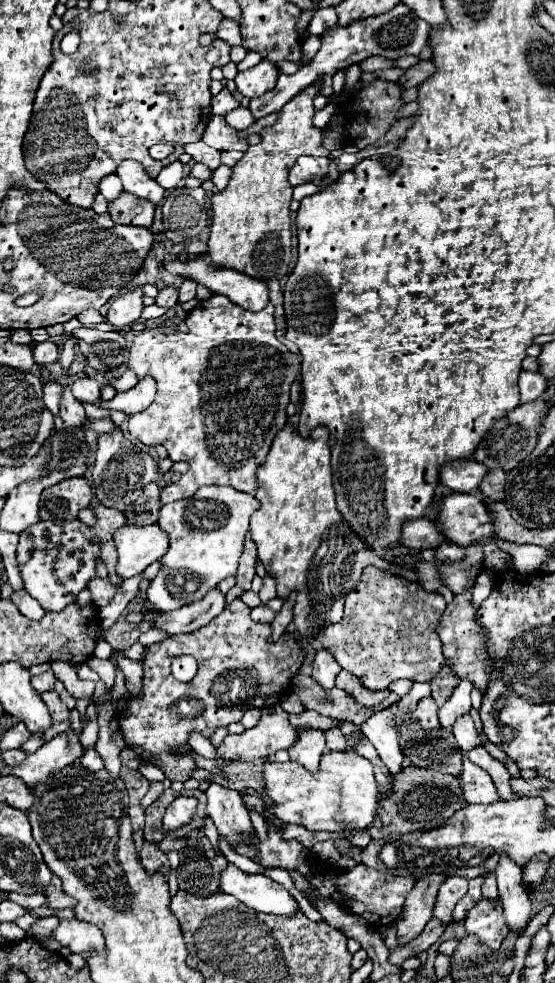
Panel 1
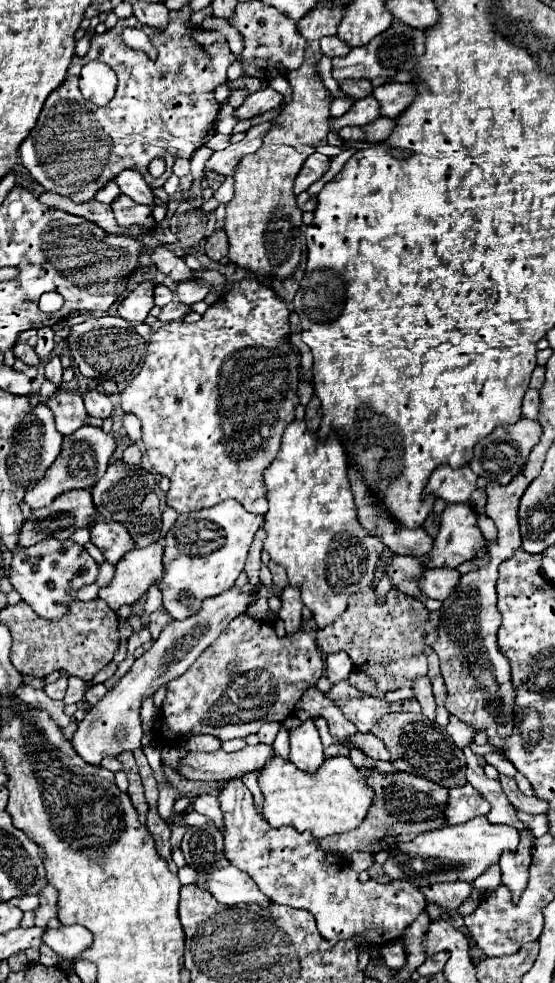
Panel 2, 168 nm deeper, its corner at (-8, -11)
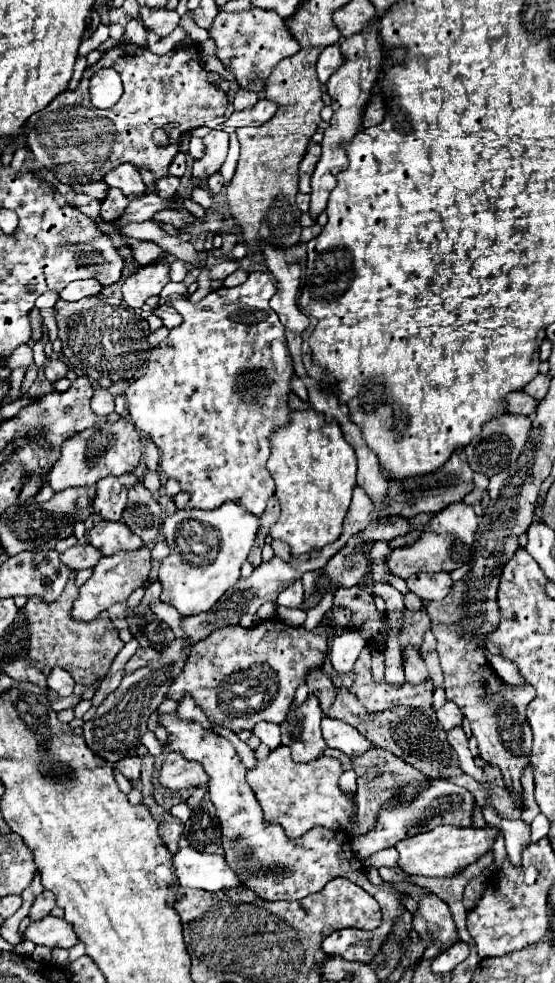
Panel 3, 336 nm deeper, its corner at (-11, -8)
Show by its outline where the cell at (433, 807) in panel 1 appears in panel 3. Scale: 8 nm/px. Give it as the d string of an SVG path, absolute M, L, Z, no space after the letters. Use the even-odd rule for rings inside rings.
M371 748L371 752L363 752L363 756L355 756L353 770L355 770L357 782L359 782L359 798L355 796L355 800L359 800L359 816L355 816L357 826L349 830L349 834L353 838L367 834L373 828L373 824L377 820L377 812L383 808L385 802L411 800L427 786L427 780L419 770L411 768L407 762L399 760L395 754L381 750L381 748Z

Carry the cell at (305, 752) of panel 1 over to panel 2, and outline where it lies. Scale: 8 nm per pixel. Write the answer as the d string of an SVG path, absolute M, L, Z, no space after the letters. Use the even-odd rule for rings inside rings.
M312 719L290 731L290 761L306 773L314 773L324 763L324 747Z

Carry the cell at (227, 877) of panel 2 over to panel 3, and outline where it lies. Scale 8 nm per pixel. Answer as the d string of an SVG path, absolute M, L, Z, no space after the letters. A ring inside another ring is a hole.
M187 846L179 848L171 860L179 884L183 888L201 888L207 892L219 892L225 888L243 888L233 870L225 864L223 856L205 854Z

